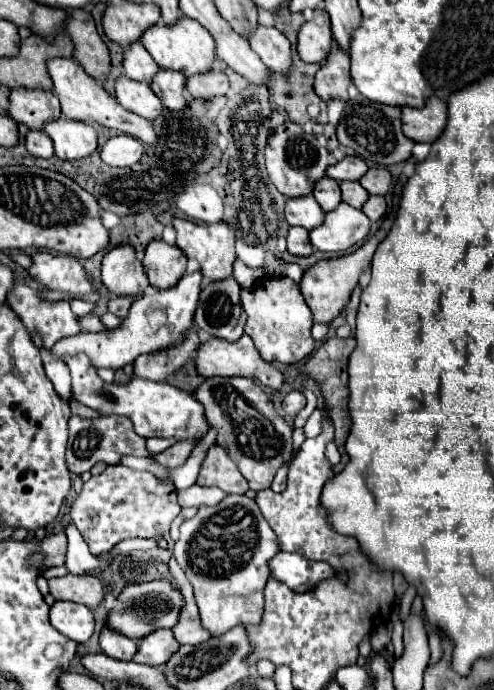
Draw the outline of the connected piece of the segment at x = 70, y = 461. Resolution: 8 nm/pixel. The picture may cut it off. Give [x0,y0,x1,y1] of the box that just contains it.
[67,416,151,474]

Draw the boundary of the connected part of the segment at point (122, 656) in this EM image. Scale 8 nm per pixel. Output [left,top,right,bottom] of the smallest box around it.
[99,624,137,660]

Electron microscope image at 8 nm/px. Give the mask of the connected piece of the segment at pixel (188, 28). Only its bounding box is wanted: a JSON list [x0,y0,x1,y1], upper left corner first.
[141,18,217,78]

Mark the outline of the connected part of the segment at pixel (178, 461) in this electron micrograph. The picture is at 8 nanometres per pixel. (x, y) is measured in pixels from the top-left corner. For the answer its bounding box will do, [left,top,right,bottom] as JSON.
[151,440,193,470]

